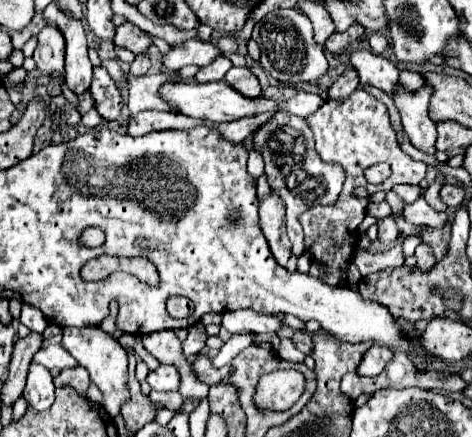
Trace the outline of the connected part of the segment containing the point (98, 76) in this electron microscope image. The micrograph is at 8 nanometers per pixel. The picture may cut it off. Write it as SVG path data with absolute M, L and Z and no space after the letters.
M94 68L90 94L94 100L96 112L104 120L116 120L118 118L124 102L122 102L122 96L120 96L114 80L108 76L108 72L104 68Z

